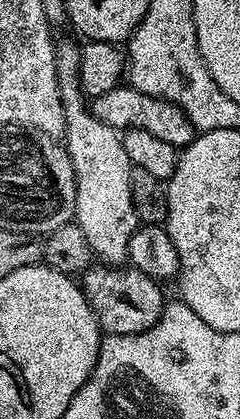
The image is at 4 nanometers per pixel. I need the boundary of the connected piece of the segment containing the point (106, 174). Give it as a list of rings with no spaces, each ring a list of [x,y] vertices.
[[[59,42],[54,48],[56,57],[56,77],[60,89],[60,101],[66,118],[64,132],[64,146],[68,157],[72,161],[72,169],[76,173],[76,209],[74,217],[80,229],[84,229],[84,237],[88,237],[88,245],[95,256],[98,255],[103,264],[122,265],[127,262],[129,242],[132,241],[132,233],[138,230],[140,222],[136,209],[133,208],[132,185],[130,174],[132,164],[128,153],[122,144],[122,135],[115,128],[110,127],[104,121],[94,116],[93,110],[88,106],[88,97],[82,92],[80,85],[80,53],[81,46],[76,42]]]

